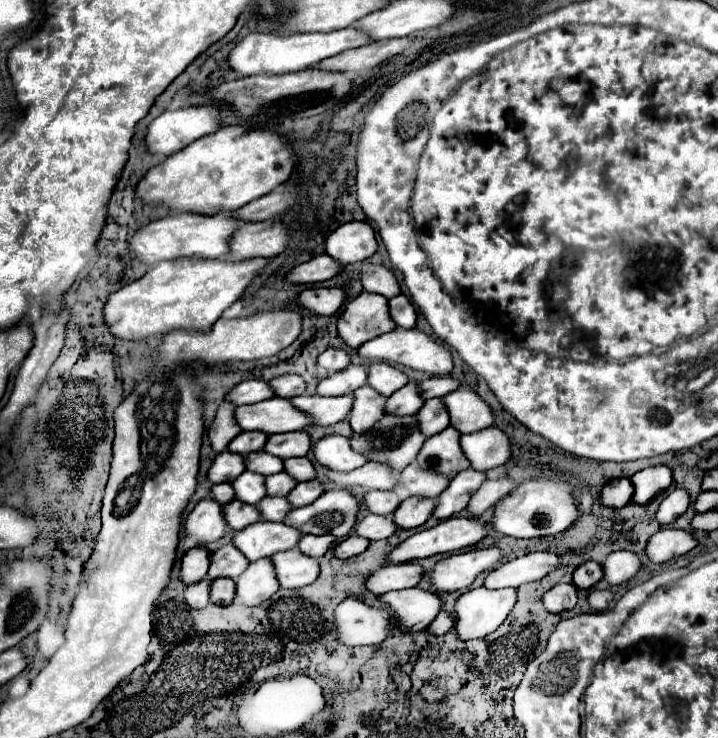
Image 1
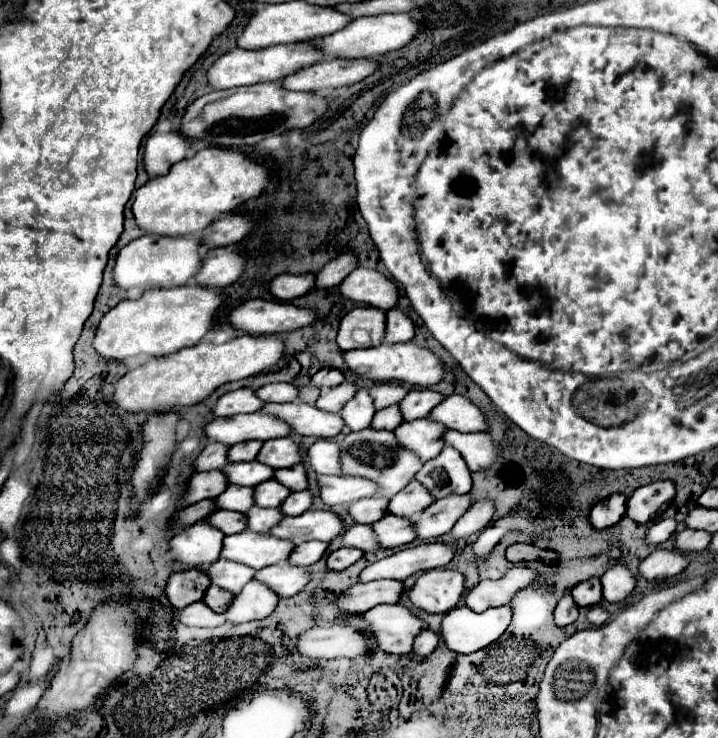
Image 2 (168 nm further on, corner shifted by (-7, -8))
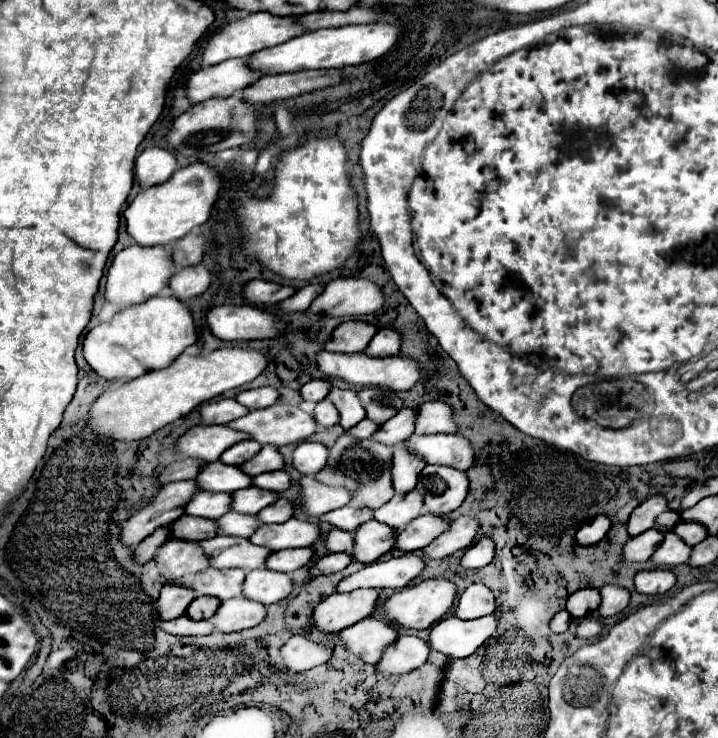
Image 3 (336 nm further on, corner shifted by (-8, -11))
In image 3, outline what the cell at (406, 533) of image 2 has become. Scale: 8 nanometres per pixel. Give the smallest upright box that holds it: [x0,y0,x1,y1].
[351,519,395,563]

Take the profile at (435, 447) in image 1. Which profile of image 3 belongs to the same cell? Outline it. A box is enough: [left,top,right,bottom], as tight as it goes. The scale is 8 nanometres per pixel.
[417,465,467,515]

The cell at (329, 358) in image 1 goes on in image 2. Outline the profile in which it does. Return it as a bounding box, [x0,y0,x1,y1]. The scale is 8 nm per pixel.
[312,368,344,386]

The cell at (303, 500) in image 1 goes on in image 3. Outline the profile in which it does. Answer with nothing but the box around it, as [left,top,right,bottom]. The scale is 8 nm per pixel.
[257,499,293,523]

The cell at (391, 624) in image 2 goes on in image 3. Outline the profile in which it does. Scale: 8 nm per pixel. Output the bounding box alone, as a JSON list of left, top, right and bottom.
[339,619,397,665]

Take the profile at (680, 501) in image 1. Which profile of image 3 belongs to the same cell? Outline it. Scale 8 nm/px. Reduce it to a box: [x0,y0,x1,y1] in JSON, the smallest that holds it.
[623,529,663,563]

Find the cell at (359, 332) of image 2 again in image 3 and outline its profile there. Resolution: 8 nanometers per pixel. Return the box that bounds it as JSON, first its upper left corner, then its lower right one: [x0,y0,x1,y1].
[325,321,377,353]

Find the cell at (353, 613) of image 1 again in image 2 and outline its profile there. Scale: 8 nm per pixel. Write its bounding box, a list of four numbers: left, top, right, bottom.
[298,624,368,658]

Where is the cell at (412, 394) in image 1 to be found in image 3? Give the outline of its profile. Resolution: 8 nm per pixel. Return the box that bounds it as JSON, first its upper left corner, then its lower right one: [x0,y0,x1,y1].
[349,419,377,439]

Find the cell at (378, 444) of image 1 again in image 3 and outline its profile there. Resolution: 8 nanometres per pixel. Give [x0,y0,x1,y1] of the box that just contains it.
[313,435,395,509]

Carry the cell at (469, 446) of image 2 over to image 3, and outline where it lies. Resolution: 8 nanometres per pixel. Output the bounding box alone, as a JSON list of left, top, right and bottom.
[403,433,473,471]

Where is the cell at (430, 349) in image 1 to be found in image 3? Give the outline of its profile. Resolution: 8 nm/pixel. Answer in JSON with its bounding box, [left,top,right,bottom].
[317,351,421,391]

